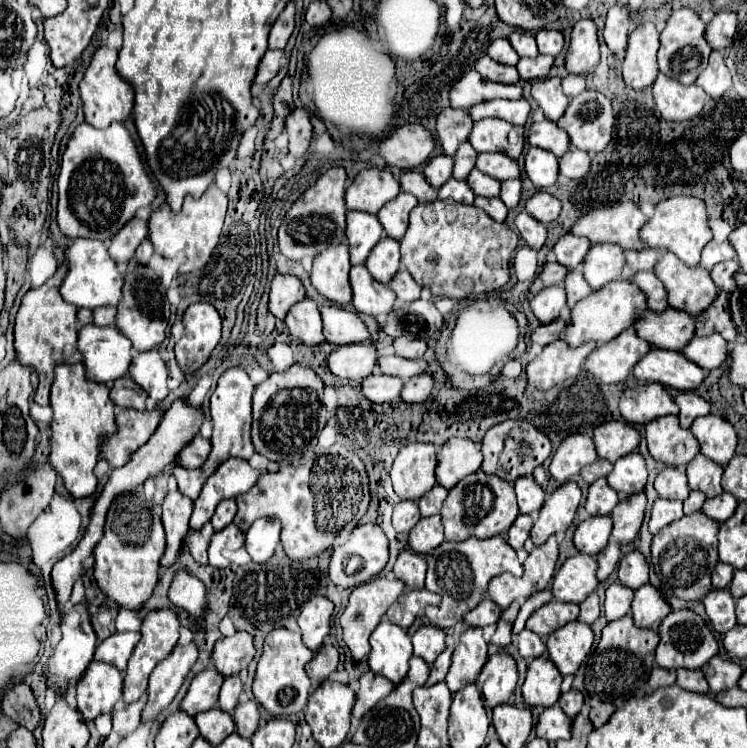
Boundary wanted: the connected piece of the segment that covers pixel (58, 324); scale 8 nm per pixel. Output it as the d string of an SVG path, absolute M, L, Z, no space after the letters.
M60 265L42 287L30 289L22 297L20 311L16 315L16 327L14 327L14 349L16 359L28 367L32 367L38 373L38 389L34 401L38 405L50 405L50 385L54 379L54 367L60 363L80 363L82 355L76 347L76 309L74 305L66 303L58 287L66 275L66 265Z

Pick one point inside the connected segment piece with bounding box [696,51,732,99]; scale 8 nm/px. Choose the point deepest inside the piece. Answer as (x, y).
(715, 79)

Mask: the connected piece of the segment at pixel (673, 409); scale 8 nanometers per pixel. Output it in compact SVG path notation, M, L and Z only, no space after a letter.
M638 383L622 393L620 413L628 423L650 423L662 415L676 415L678 405L660 383Z

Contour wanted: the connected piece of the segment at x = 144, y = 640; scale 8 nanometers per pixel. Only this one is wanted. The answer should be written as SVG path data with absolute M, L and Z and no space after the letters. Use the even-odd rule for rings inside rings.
M158 609L158 611L150 611L142 623L142 637L128 661L128 669L126 669L126 675L124 675L124 703L134 703L144 691L146 691L146 685L148 685L148 677L150 673L154 671L154 667L166 659L176 641L178 641L178 627L180 627L180 621L176 617L176 611L172 609Z

